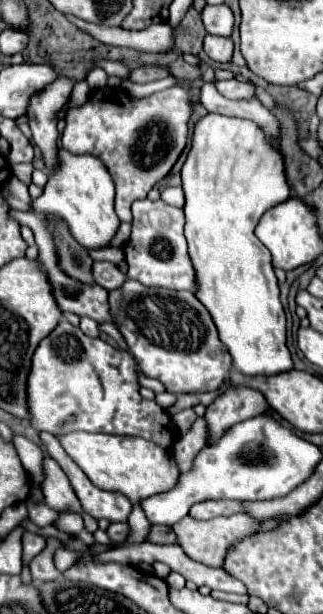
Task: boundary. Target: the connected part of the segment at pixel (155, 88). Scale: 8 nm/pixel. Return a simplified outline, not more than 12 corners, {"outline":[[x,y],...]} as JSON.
{"outline":[[176,76],[151,83],[125,80],[122,87],[134,98],[144,98],[176,84]]}

